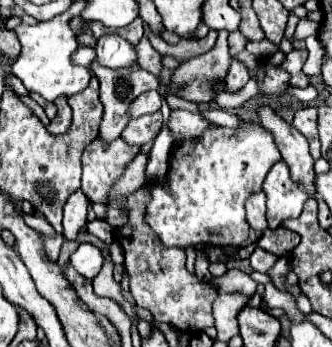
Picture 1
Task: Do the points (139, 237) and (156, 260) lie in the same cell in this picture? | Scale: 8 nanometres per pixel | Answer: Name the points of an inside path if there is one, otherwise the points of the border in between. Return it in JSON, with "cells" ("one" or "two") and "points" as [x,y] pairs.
{"cells":"one","points":[[150,245]]}

